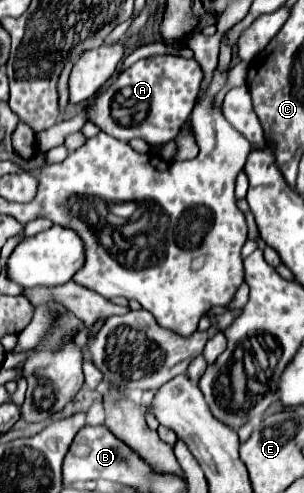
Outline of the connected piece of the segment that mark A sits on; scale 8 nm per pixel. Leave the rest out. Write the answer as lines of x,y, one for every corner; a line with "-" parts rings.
153,55
139,59
135,65
119,73
89,111
89,117
101,131
115,139
131,141
135,137
149,145
169,143
177,137
181,125
189,119
203,71
195,59
183,59
173,55

